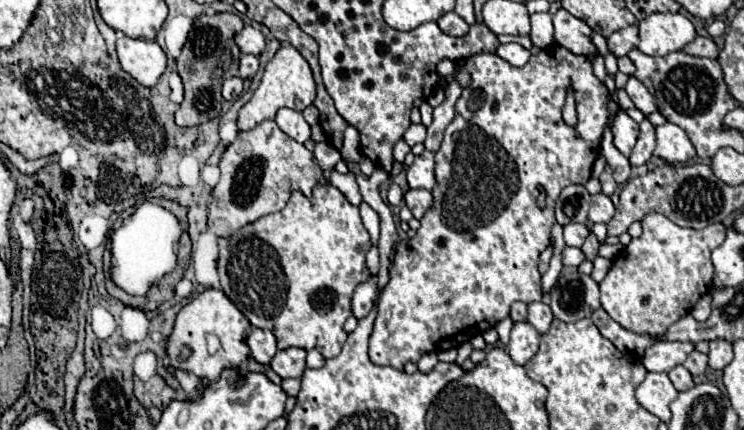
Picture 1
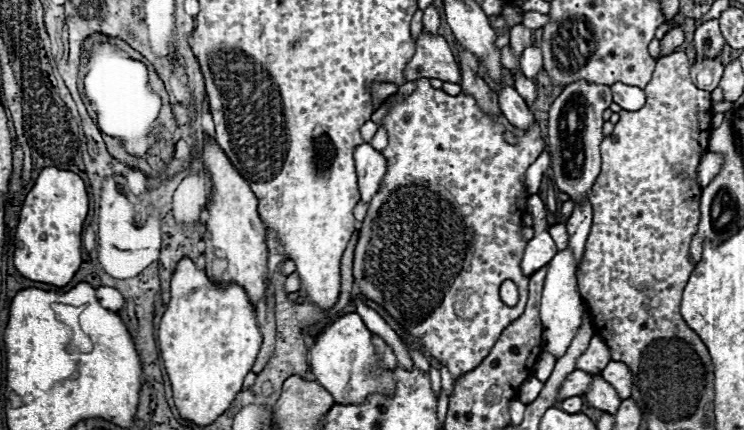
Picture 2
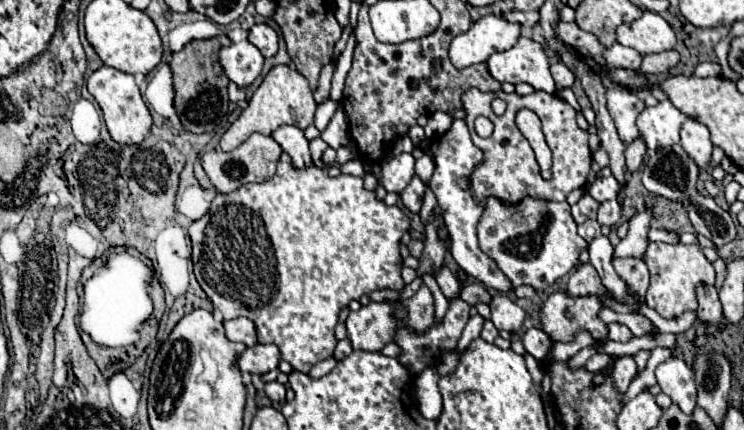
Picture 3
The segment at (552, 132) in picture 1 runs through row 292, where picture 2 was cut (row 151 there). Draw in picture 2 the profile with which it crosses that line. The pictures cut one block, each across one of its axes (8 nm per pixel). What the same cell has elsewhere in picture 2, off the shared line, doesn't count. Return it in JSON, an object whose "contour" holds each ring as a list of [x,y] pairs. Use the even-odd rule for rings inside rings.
{"contour":[[[428,78],[416,80],[412,94],[394,94],[386,104],[388,112],[380,126],[388,132],[388,146],[382,150],[388,166],[358,230],[354,280],[366,298],[382,306],[406,330],[406,334],[418,340],[440,364],[448,366],[452,378],[460,378],[472,372],[486,354],[490,354],[502,330],[524,312],[528,278],[522,274],[518,262],[522,258],[522,246],[526,246],[526,240],[520,234],[520,224],[528,196],[524,196],[522,180],[526,168],[542,154],[544,140],[538,124],[528,132],[522,132],[516,126],[510,126],[502,116],[498,122],[492,122],[490,116],[478,108],[472,96],[450,96],[444,90],[432,88]],[[508,130],[518,138],[516,144],[504,140]],[[464,206],[470,206],[472,214],[466,216]],[[504,280],[514,280],[520,290],[520,300],[514,308],[500,300],[500,286]],[[428,300],[442,300],[430,316]]]}

